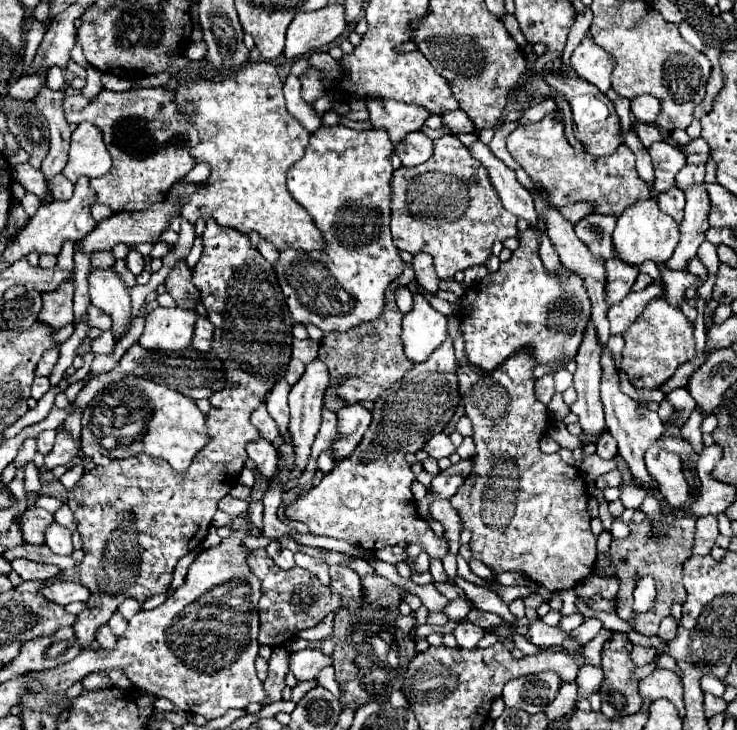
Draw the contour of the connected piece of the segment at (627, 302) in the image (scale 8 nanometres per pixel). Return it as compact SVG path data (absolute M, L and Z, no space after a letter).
M652 281L640 293L628 293L628 297L624 297L620 303L612 305L610 311L608 311L612 335L624 333L640 317L644 307L652 299L658 299L658 297L664 297L664 283L662 281Z

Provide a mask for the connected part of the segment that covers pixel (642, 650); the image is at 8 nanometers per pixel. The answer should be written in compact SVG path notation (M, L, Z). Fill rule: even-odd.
M634 647L634 649L632 649L632 661L634 661L638 667L652 663L654 657L656 657L656 649L654 649L654 647Z

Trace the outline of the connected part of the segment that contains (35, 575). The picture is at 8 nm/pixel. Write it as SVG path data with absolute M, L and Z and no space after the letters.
M28 559L12 561L12 569L24 581L46 581L46 579L54 579L60 573L60 567L56 567L56 565L36 563L36 561L28 561Z

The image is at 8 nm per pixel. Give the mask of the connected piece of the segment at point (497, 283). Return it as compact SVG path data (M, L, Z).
M534 229L524 231L518 235L518 241L520 245L512 253L510 261L500 263L500 269L496 273L488 273L478 285L466 289L462 297L460 317L462 317L462 335L464 335L464 355L468 363L480 367L482 371L496 369L518 351L530 351L536 363L540 365L566 367L570 361L574 361L576 347L580 347L584 329L588 327L588 321L592 317L592 305L588 301L588 293L580 277L572 273L572 269L568 269L566 265L560 265L564 269L564 281L556 281L552 279L548 269L544 269L538 255L538 231Z

